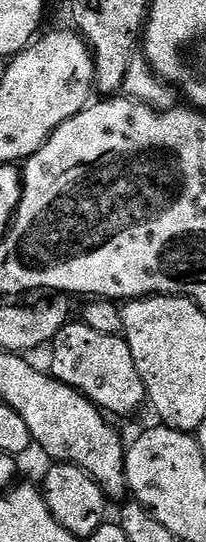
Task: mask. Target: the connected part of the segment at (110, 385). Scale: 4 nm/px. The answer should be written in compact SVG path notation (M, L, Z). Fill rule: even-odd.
M75 319L57 331L51 340L49 352L51 376L56 381L73 386L78 393L83 393L104 414L135 413L145 405L145 383L137 371L137 363L133 363L133 351L129 351L126 337L117 333L105 335L102 331L93 331L93 327Z

